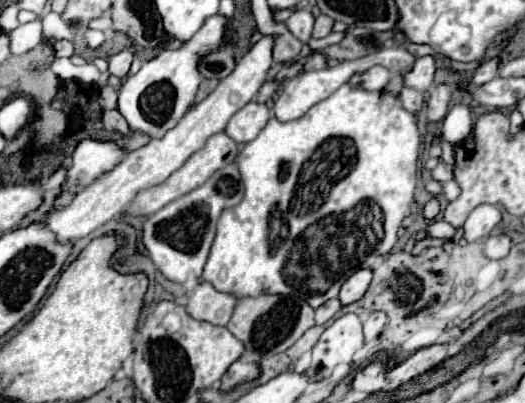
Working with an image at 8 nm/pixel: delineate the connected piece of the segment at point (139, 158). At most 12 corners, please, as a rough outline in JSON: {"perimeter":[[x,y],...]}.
{"perimeter":[[262,36],[172,130],[46,218],[70,244],[164,182],[258,94],[272,66]]}

